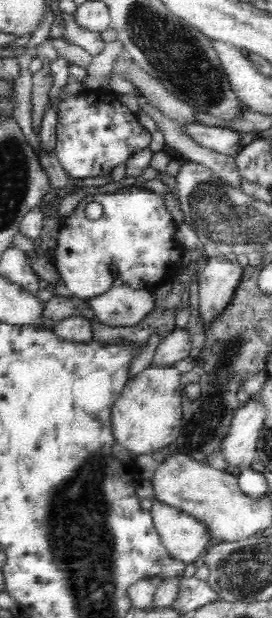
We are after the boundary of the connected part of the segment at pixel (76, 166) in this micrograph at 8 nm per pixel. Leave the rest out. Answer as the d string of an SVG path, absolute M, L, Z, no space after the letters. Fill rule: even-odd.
M100 86L97 90L85 89L71 97L66 97L56 107L56 139L55 156L60 166L68 174L68 177L75 180L96 179L96 177L110 176L112 171L120 163L125 163L137 151L149 147L152 141L152 134L142 126L139 118L128 109L121 101L119 95L108 88Z

